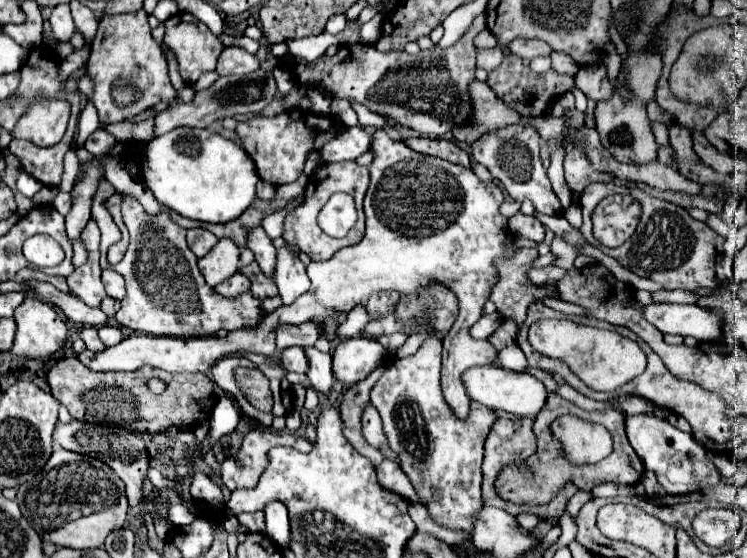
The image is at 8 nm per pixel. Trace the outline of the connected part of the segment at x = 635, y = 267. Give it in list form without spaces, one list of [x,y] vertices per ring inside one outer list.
[[[591,184],[583,194],[581,194],[581,210],[583,210],[583,226],[581,232],[585,240],[593,246],[597,246],[603,254],[615,258],[621,266],[629,268],[637,276],[649,278],[657,284],[661,284],[667,290],[673,288],[683,288],[683,290],[697,290],[697,288],[717,288],[719,286],[719,276],[717,276],[717,262],[723,252],[719,236],[705,224],[693,220],[687,210],[677,208],[675,204],[669,204],[659,198],[651,198],[645,192],[639,190],[629,190],[639,202],[641,202],[641,220],[635,230],[635,234],[625,242],[621,248],[609,250],[607,246],[595,242],[591,234],[591,212],[599,204],[599,200],[611,196],[617,190],[613,184]]]

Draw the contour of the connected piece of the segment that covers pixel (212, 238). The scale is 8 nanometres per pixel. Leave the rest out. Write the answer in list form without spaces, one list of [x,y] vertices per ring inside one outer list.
[[[193,228],[187,230],[187,244],[199,258],[203,258],[217,244],[217,236],[205,228]]]

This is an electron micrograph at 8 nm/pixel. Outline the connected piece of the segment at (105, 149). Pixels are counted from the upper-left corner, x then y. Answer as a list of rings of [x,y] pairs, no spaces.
[[[97,130],[87,138],[85,148],[95,156],[103,156],[103,154],[109,154],[109,150],[115,144],[117,144],[117,138],[113,134],[109,134],[107,130]]]

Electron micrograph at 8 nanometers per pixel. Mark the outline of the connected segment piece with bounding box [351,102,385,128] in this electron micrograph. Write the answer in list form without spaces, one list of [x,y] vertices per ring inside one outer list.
[[[351,102],[351,106],[355,110],[360,123],[379,126],[379,128],[385,124],[385,120],[381,120],[381,116],[377,116],[377,114],[371,112],[366,106],[357,102]]]

